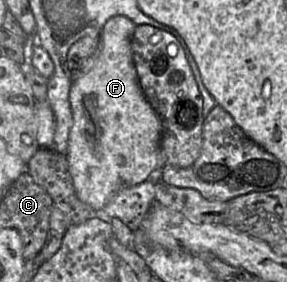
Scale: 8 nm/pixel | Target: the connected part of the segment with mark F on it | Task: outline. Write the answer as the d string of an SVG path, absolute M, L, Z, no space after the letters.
M125 16L111 17L102 28L103 48L97 61L86 74L75 76L70 88L69 101L73 126L65 156L78 198L96 211L102 210L121 188L137 185L146 180L161 179L162 126L139 85L131 51L131 40L136 26Z

